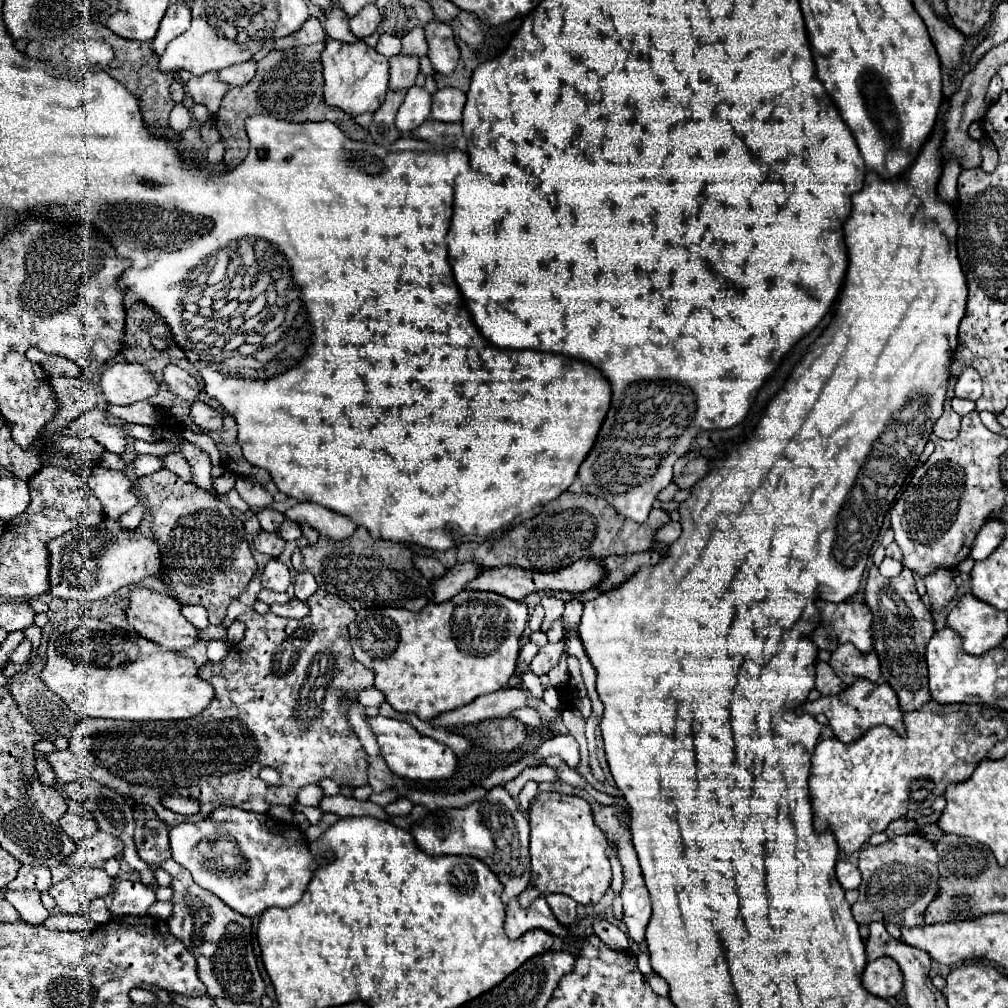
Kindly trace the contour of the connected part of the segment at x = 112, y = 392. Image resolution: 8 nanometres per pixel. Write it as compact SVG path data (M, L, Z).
M111 364L99 378L99 390L109 404L133 404L147 400L157 392L159 384L141 364Z

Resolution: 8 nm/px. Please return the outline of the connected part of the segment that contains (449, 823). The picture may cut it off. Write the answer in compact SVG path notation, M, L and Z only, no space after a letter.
M501 786L491 788L485 798L469 804L467 808L429 812L421 824L411 828L411 834L427 854L463 854L483 860L507 890L509 898L503 900L503 904L517 898L529 884L531 860L527 816Z

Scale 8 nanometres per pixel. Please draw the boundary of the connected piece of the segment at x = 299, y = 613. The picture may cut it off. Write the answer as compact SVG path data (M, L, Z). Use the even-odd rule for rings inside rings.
M293 598L293 600L289 600L287 604L275 604L275 606L271 606L271 612L273 614L277 614L277 616L281 616L281 618L305 618L307 614L309 614L309 606L307 606L307 602L301 602L301 600L297 600L297 598Z

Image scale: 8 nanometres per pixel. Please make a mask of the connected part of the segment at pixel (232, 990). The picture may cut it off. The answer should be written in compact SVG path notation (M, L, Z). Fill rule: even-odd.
M171 858L165 860L165 862L161 862L161 868L171 874L171 878L173 878L171 880L171 888L175 892L175 896L171 900L173 902L173 914L167 918L169 930L195 956L199 978L207 986L207 994L211 998L229 998L233 1002L257 1002L265 994L265 982L261 978L261 972L257 968L257 960L255 960L255 954L253 954L251 920L247 916L241 916L241 914L233 912L217 896L213 896L211 892L207 892L205 888L201 888L199 884L195 884L193 878L189 876L189 872L185 872L185 868L181 868L179 864L173 864Z

